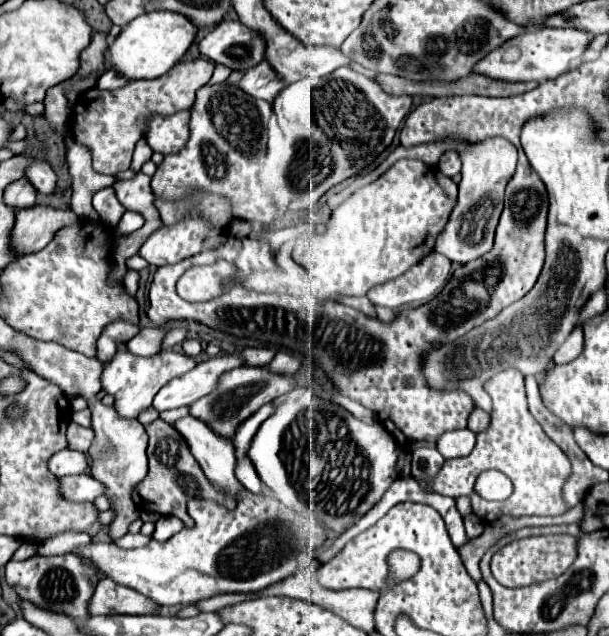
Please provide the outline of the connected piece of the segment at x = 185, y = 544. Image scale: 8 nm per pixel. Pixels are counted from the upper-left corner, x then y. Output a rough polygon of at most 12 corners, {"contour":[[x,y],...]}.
{"contour":[[191,499],[165,543],[73,555],[159,605],[295,573],[281,503]]}

